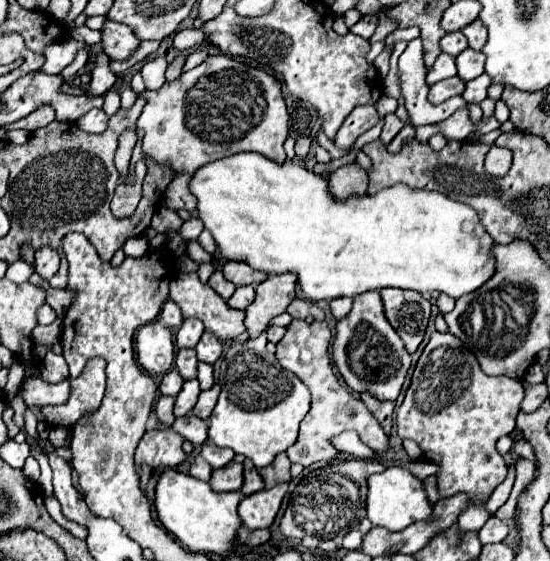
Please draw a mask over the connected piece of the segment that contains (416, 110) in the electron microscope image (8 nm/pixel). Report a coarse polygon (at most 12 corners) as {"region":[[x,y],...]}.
{"region":[[421,39],[409,41],[397,77],[415,127],[445,121],[463,97],[427,101]]}

